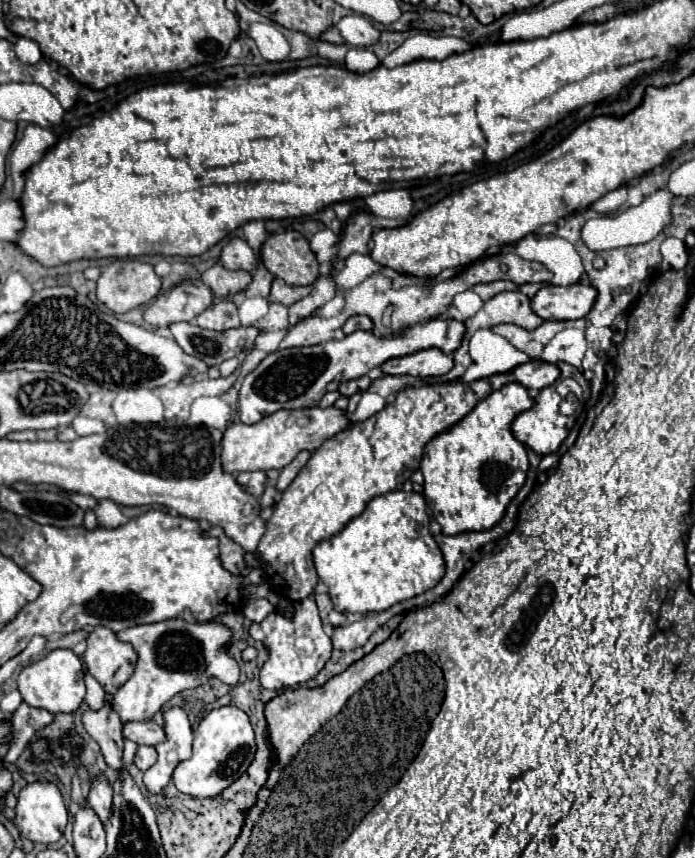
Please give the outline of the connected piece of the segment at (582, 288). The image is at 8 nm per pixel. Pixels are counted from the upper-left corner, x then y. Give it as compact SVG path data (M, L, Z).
M589 284L543 286L529 298L533 314L543 320L577 320L583 318L595 302L595 288Z

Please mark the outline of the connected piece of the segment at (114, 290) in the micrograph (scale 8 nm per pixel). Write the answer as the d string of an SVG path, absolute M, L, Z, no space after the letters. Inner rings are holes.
M115 260L103 268L97 280L97 300L105 304L115 314L125 314L141 304L147 304L161 290L161 278L155 274L153 266L141 260Z

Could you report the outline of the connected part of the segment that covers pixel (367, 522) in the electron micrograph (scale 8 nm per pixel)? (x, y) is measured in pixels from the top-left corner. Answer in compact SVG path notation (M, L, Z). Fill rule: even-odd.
M393 490L369 500L365 512L353 518L341 530L341 534L323 540L315 546L313 562L319 580L327 586L327 594L333 602L333 608L345 614L383 612L393 604L399 604L407 598L427 592L429 588L439 584L445 572L443 554L439 552L439 546L435 544L429 532L429 514L427 514L425 500L421 494L405 492L405 490Z

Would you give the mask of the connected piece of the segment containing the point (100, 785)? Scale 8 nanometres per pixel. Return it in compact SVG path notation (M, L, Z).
M99 776L91 784L91 792L89 792L87 804L95 810L95 814L99 816L101 822L107 822L107 818L111 814L111 786L107 784L105 776Z

